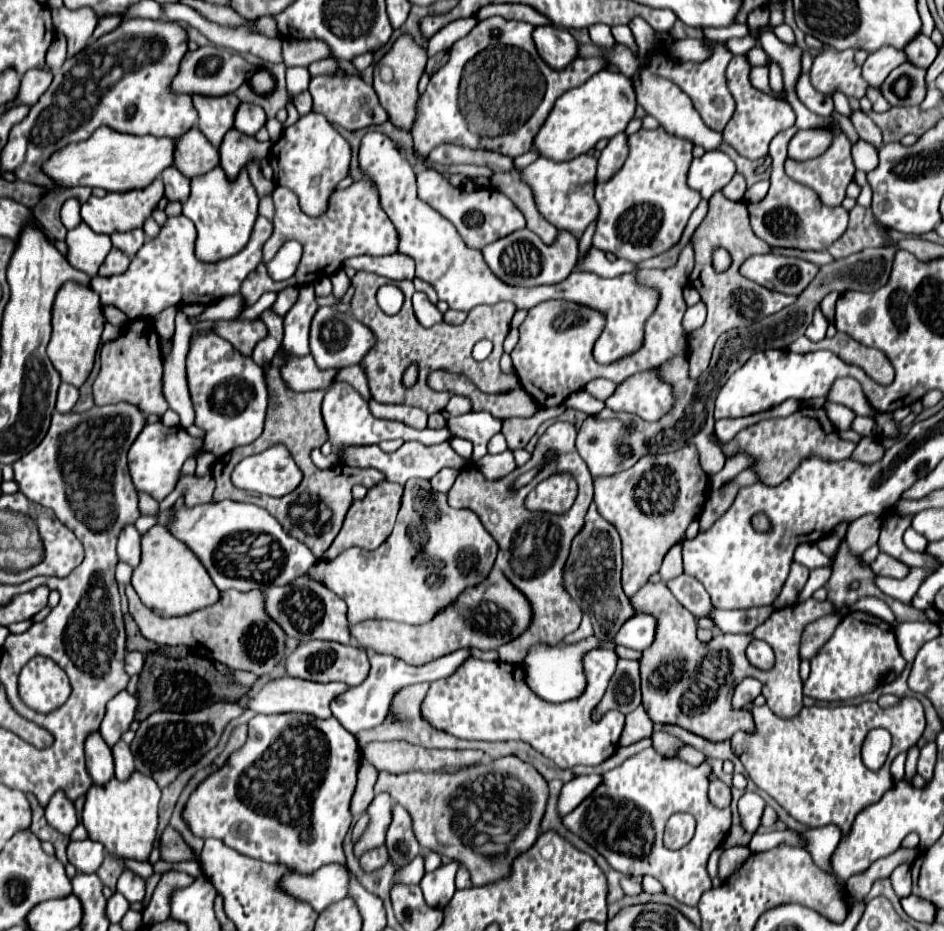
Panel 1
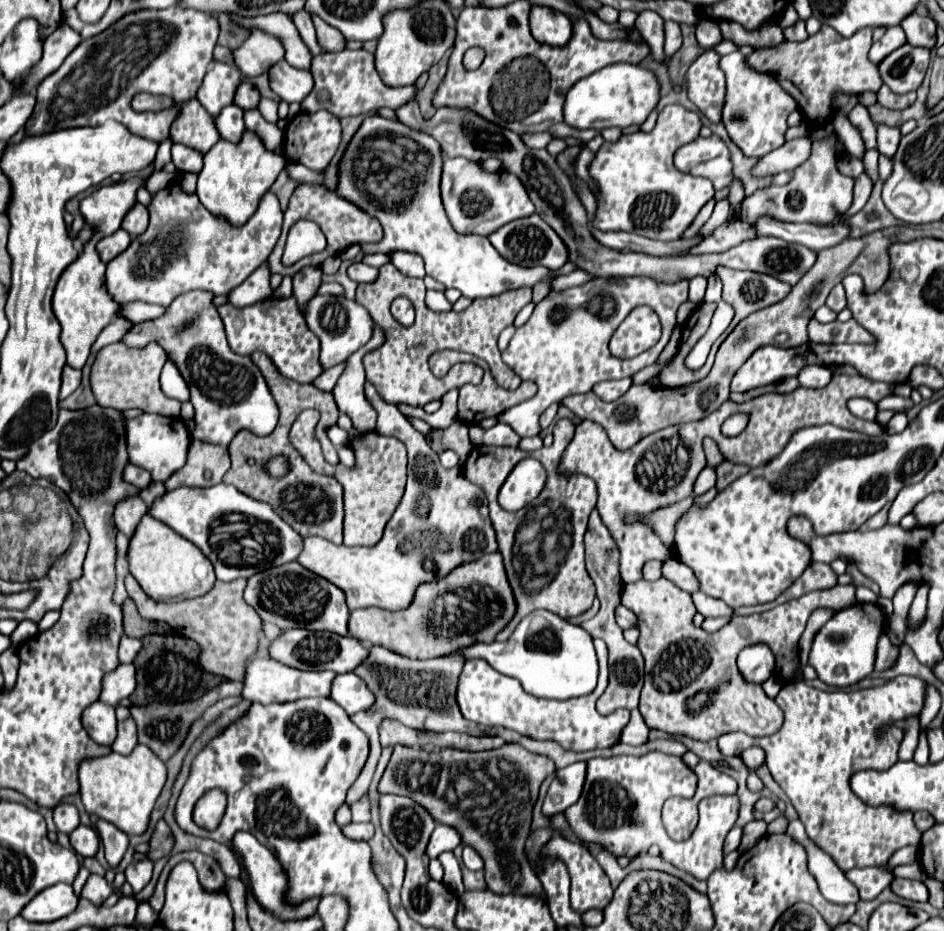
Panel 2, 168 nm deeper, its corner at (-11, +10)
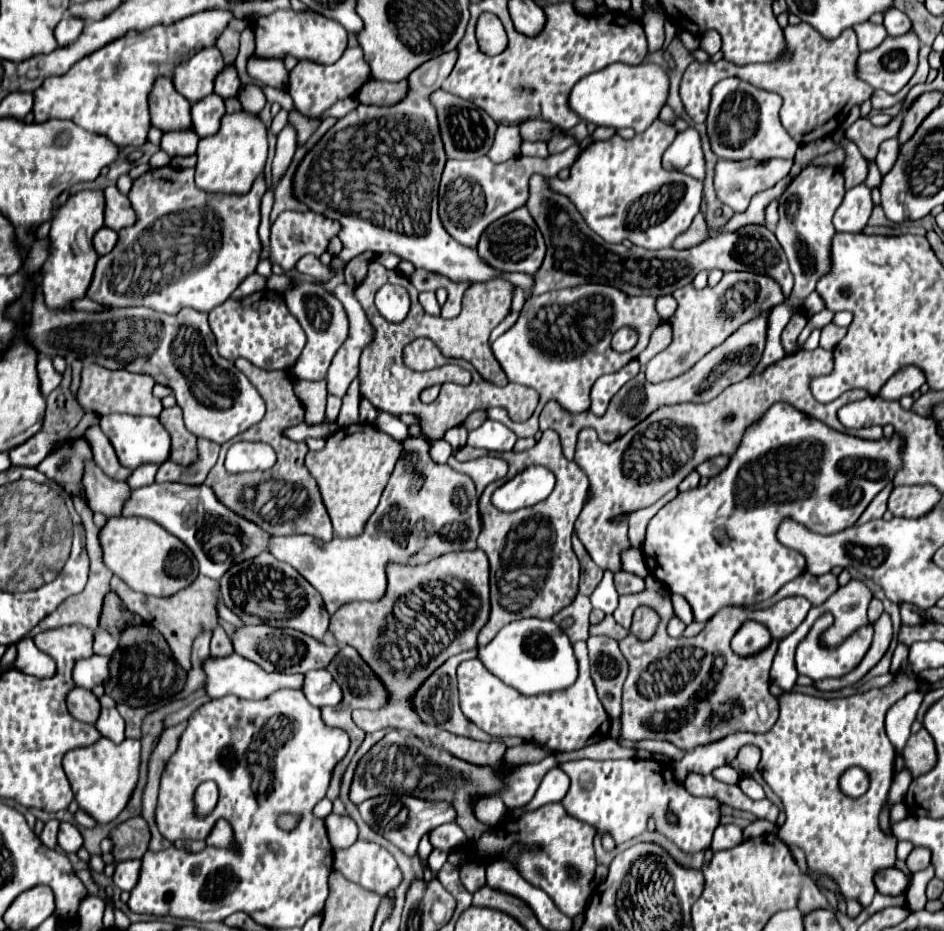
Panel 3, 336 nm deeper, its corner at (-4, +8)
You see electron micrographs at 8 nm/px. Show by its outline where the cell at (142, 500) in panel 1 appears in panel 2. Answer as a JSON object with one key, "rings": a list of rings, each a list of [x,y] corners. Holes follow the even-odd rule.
{"rings":[[[127,464],[127,468],[125,468],[125,476],[123,476],[129,484],[133,484],[133,486],[137,486],[137,488],[147,488],[151,482],[153,482],[153,478],[151,478],[151,474],[147,472],[147,470],[143,470],[143,468],[137,468],[137,466],[133,466],[133,464]]]}

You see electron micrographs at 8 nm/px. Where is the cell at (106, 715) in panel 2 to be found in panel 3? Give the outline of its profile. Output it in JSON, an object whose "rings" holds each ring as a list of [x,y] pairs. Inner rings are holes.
{"rings":[[[74,686],[68,692],[66,706],[68,706],[68,712],[76,720],[82,720],[82,722],[88,722],[88,724],[94,724],[96,722],[96,714],[100,712],[98,698],[90,690],[84,690],[84,688],[78,688],[78,686]]]}

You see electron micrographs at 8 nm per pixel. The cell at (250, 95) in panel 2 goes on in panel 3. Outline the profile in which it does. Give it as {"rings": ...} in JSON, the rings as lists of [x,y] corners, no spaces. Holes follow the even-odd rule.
{"rings":[[[230,64],[230,66],[224,66],[222,72],[216,76],[216,82],[214,82],[214,92],[222,98],[230,98],[230,96],[236,96],[238,90],[240,90],[240,78],[236,74],[236,66]]]}

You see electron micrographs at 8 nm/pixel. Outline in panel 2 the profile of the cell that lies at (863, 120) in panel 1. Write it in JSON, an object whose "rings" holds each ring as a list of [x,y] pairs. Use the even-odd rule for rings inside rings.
{"rings":[[[879,124],[877,126],[877,150],[881,154],[891,158],[895,154],[899,138],[901,138],[899,128],[893,128],[893,126],[887,126],[887,124]]]}

